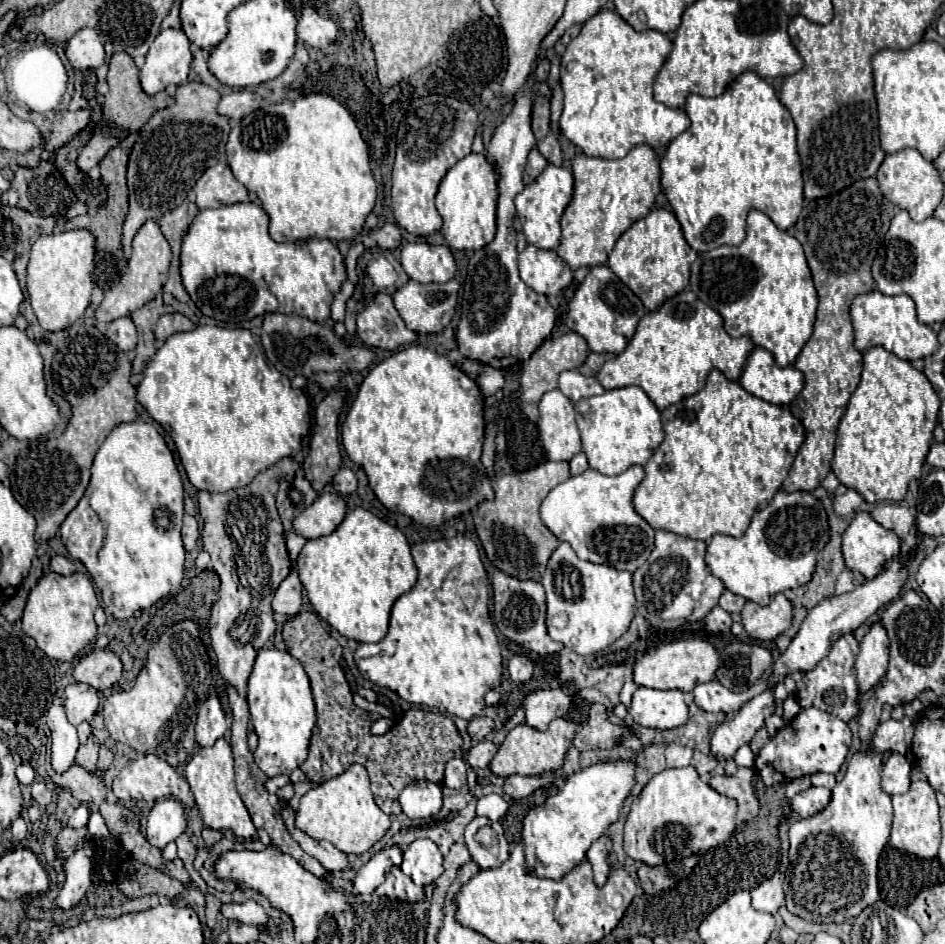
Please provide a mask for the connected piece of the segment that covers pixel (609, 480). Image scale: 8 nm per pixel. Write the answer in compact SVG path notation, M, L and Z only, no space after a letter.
M640 465L614 477L588 469L558 483L546 495L540 505L540 519L558 541L570 543L580 559L634 573L654 547L654 529L634 511L632 505L632 495L642 479L644 469Z

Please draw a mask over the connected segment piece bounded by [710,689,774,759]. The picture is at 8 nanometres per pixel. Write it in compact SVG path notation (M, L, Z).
M772 691L756 695L748 703L742 705L740 713L732 719L720 723L710 739L710 757L714 759L730 759L736 749L750 743L754 733L764 725L764 719L774 713L774 697Z

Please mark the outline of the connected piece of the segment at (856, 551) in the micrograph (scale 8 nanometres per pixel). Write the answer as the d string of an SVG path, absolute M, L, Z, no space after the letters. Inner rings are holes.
M858 511L842 535L842 555L848 569L872 579L886 559L900 555L900 539L894 531L876 523L870 513Z

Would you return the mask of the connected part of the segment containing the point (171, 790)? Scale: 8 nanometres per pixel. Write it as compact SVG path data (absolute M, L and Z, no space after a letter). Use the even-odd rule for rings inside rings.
M146 753L140 759L130 761L118 775L116 775L116 797L120 801L124 799L144 799L144 801L154 801L160 797L174 797L178 799L184 807L194 807L194 797L190 793L190 787L186 779L182 779L174 767L166 761L162 761L154 753Z

